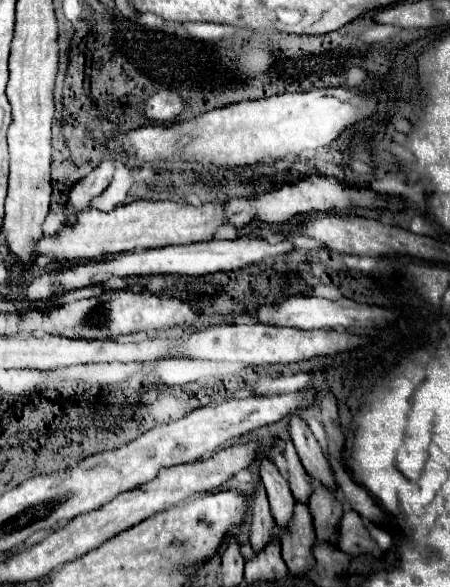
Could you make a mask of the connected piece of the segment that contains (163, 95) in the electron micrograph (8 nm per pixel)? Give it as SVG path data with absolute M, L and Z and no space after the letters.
M160 87L150 97L146 97L144 115L152 121L166 123L180 117L186 107L188 107L188 101L180 93L176 93L174 89Z

